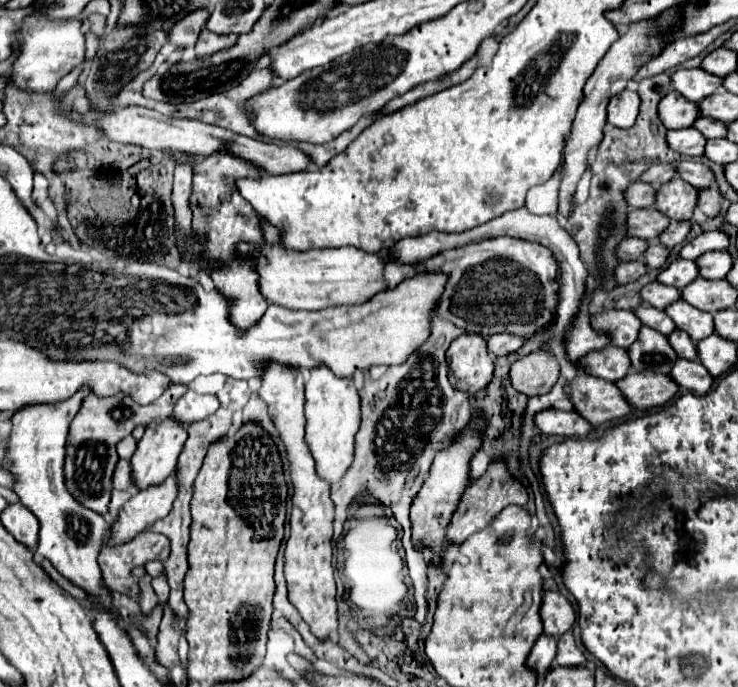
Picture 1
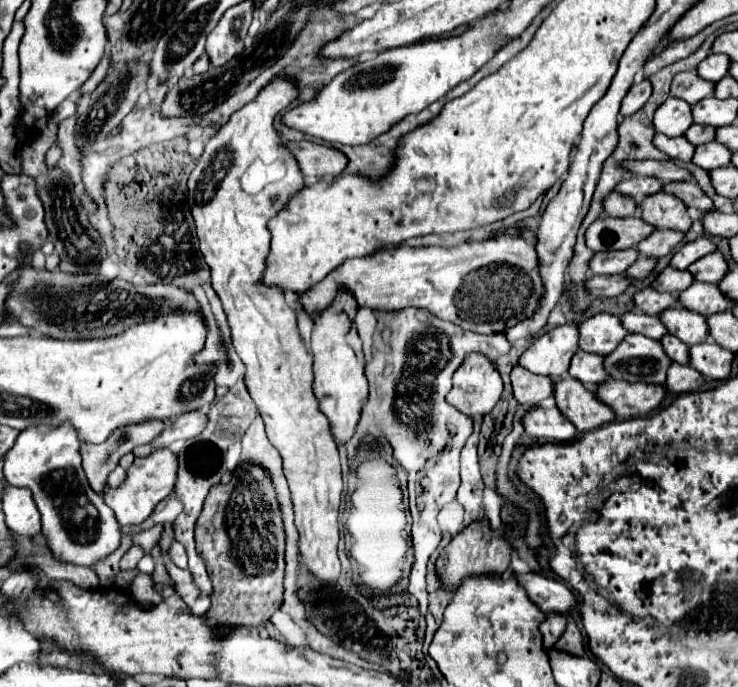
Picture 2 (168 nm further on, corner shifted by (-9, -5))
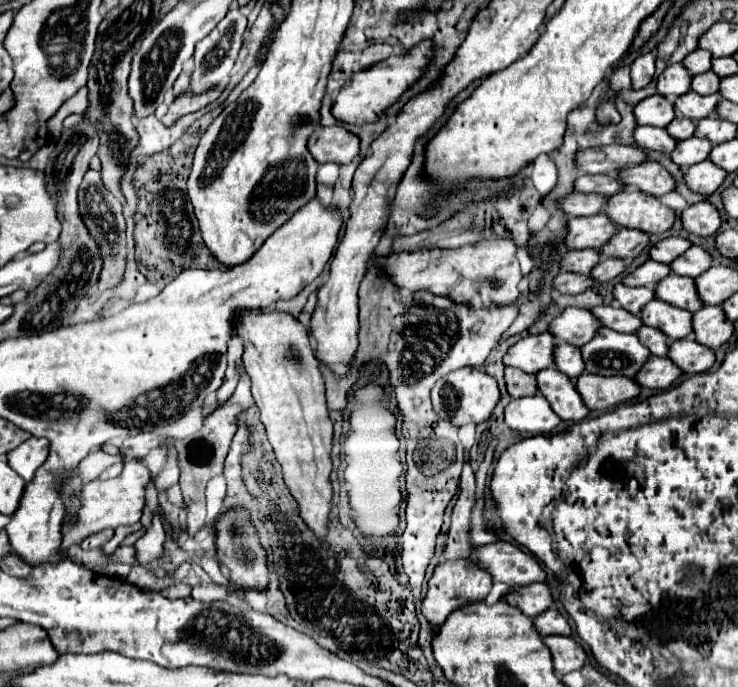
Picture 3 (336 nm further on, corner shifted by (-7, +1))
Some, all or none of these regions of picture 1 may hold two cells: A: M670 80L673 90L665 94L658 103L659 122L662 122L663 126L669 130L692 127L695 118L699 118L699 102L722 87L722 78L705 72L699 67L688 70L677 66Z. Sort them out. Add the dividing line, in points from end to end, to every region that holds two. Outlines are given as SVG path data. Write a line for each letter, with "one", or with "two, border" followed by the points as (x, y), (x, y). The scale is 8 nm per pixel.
A: two, border (673, 88), (688, 101), (697, 104)

